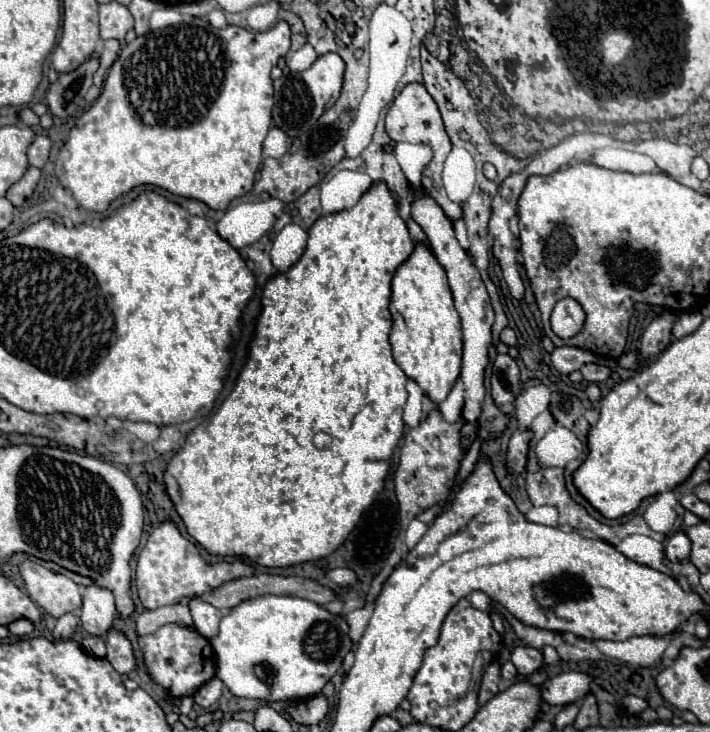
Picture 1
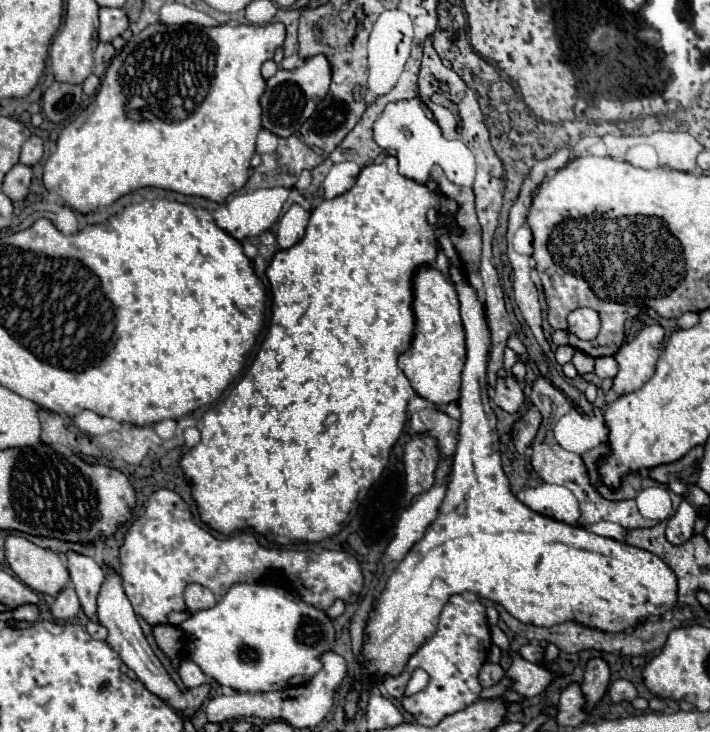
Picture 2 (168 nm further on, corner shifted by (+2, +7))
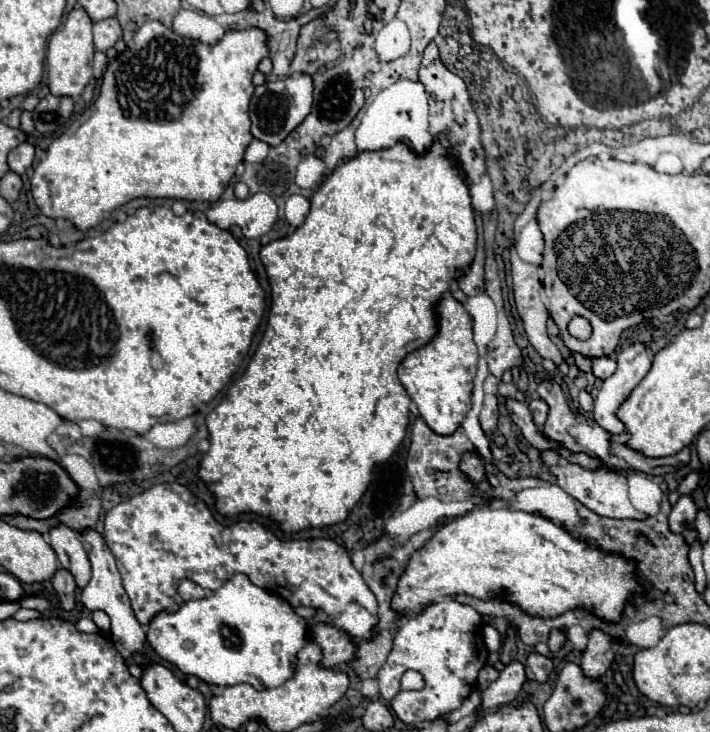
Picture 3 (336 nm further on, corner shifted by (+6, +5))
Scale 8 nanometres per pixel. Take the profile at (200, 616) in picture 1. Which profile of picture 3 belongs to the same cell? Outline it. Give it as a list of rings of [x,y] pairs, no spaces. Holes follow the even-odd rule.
[[[181,580],[179,582],[179,596],[187,602],[189,598],[205,598],[205,590],[199,586],[199,584],[195,584],[195,582],[191,582],[191,580]]]

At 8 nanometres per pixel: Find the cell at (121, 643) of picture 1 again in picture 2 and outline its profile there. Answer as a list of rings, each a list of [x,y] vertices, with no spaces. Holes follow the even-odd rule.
[[[107,572],[107,578],[105,578],[105,584],[97,596],[97,616],[99,616],[99,622],[107,628],[109,636],[107,636],[107,644],[121,656],[123,664],[127,664],[135,674],[137,678],[145,684],[145,688],[149,688],[155,696],[161,696],[161,700],[165,700],[171,708],[175,710],[181,710],[185,714],[195,714],[199,710],[199,706],[203,704],[203,700],[209,696],[211,692],[211,684],[201,684],[193,690],[187,690],[185,694],[179,692],[179,688],[175,686],[175,682],[169,678],[167,670],[163,668],[163,664],[157,660],[157,656],[153,654],[151,646],[147,644],[143,632],[141,632],[141,626],[137,622],[137,616],[121,588],[121,576],[115,574],[115,572]]]

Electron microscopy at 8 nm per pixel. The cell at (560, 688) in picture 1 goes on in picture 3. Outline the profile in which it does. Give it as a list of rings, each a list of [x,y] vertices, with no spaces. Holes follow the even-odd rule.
[[[511,662],[505,666],[501,676],[481,692],[481,710],[499,708],[503,704],[509,704],[517,698],[521,686],[525,682],[525,668],[521,662]]]

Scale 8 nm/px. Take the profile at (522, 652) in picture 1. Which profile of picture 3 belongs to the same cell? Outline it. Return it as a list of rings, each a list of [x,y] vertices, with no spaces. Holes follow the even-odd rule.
[[[537,652],[529,654],[527,666],[529,666],[529,670],[531,670],[531,674],[533,674],[533,678],[537,682],[547,682],[547,678],[549,678],[549,674],[553,670],[553,662],[547,656],[541,656]]]

